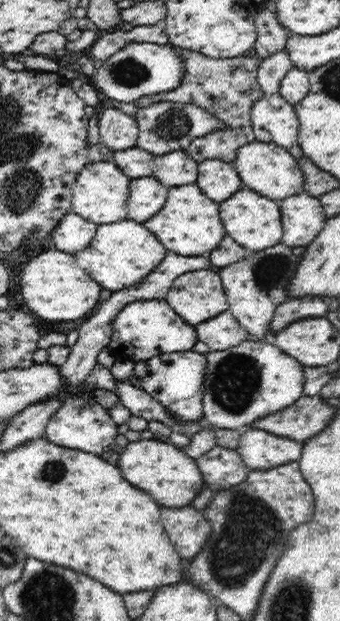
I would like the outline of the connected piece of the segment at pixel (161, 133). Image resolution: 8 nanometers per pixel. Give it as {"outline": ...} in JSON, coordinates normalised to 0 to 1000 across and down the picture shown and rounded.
{"outline":[[[462,164],[418,176],[388,177],[406,196],[406,222],[400,235],[453,250],[482,250],[503,243],[544,238],[571,222],[606,213],[638,209],[644,192],[603,176],[556,167],[518,164]]]}

